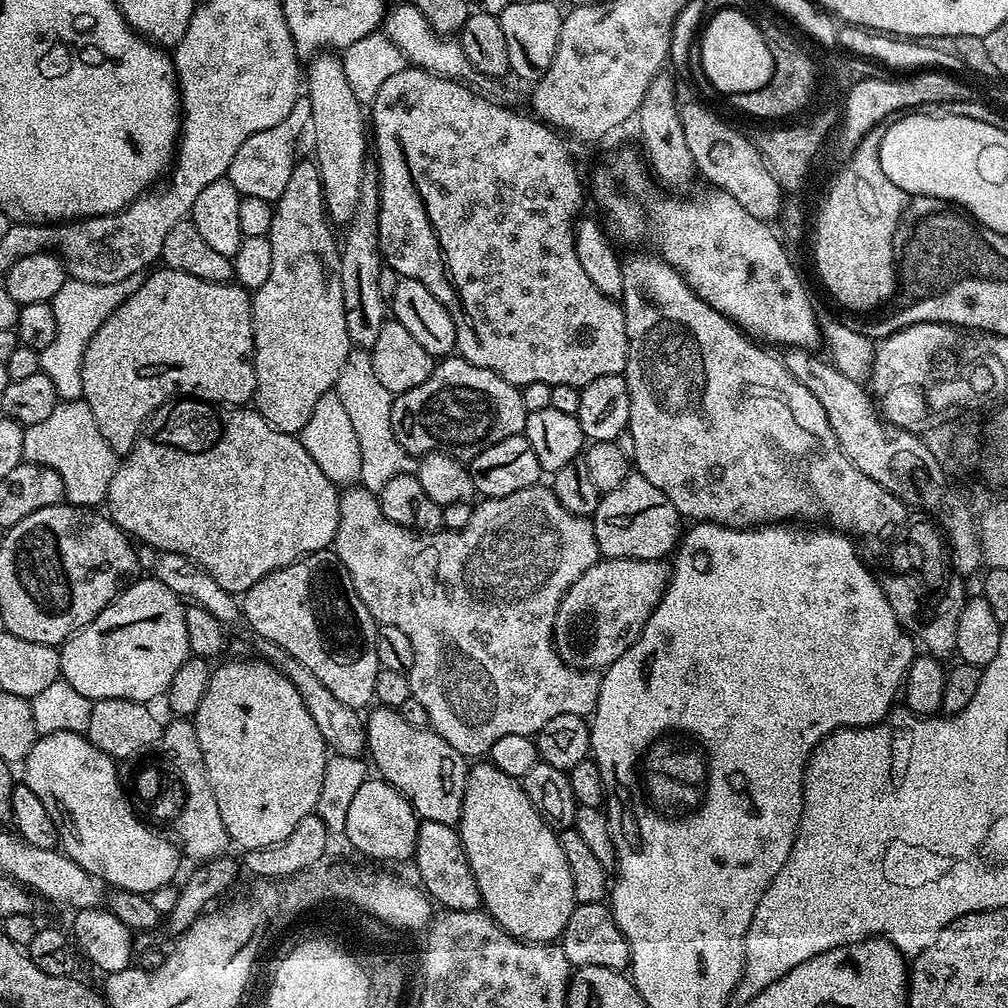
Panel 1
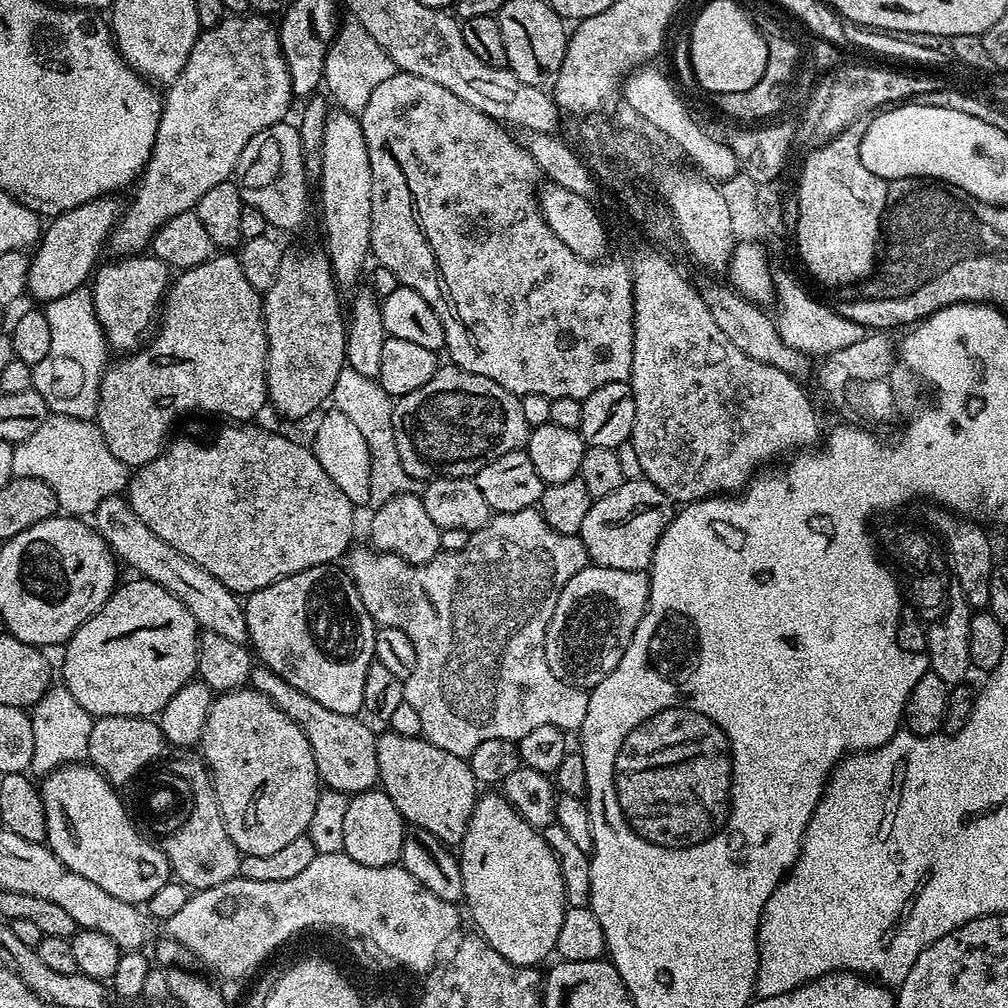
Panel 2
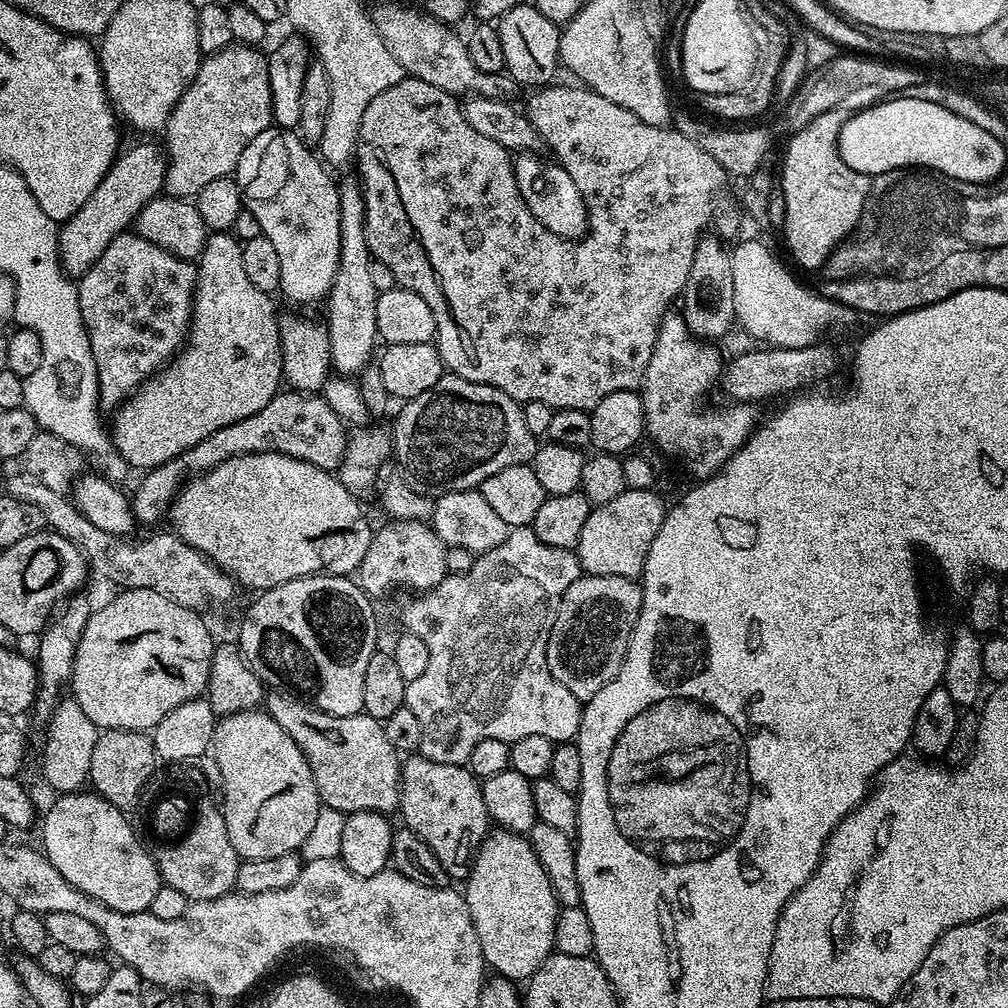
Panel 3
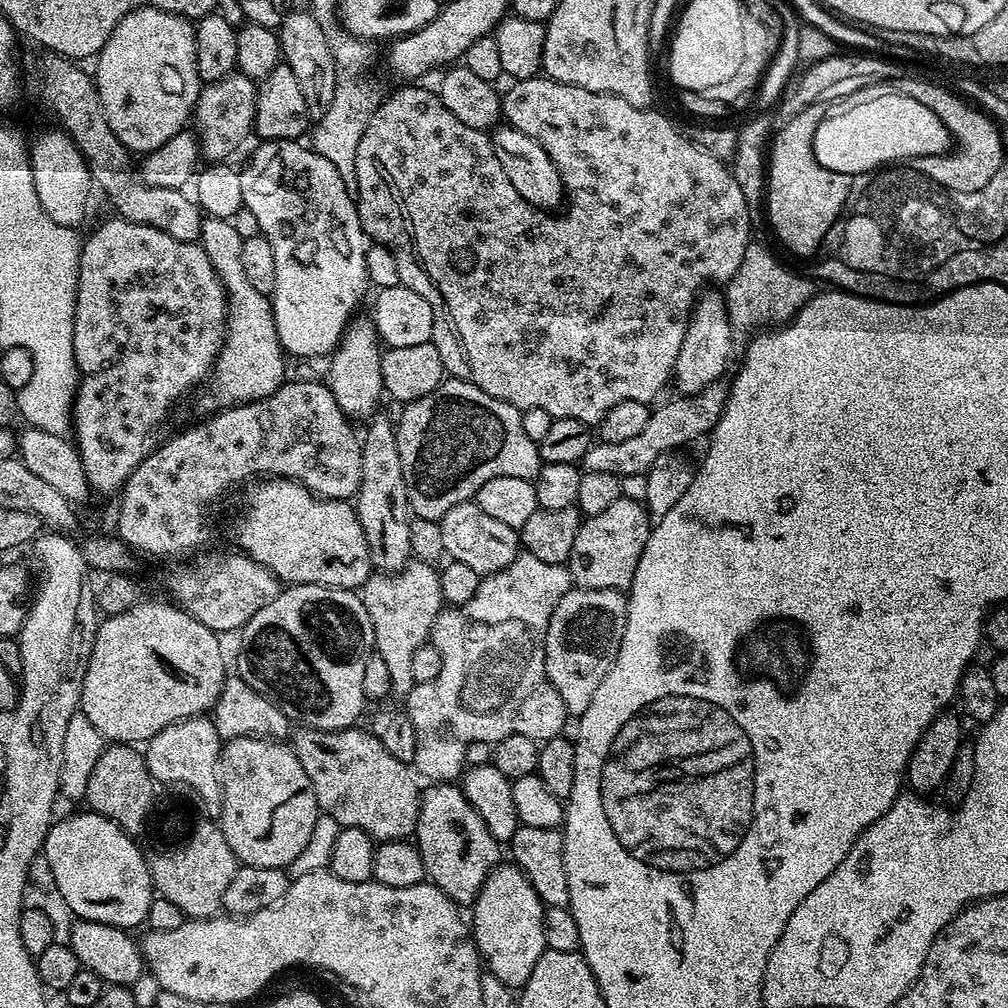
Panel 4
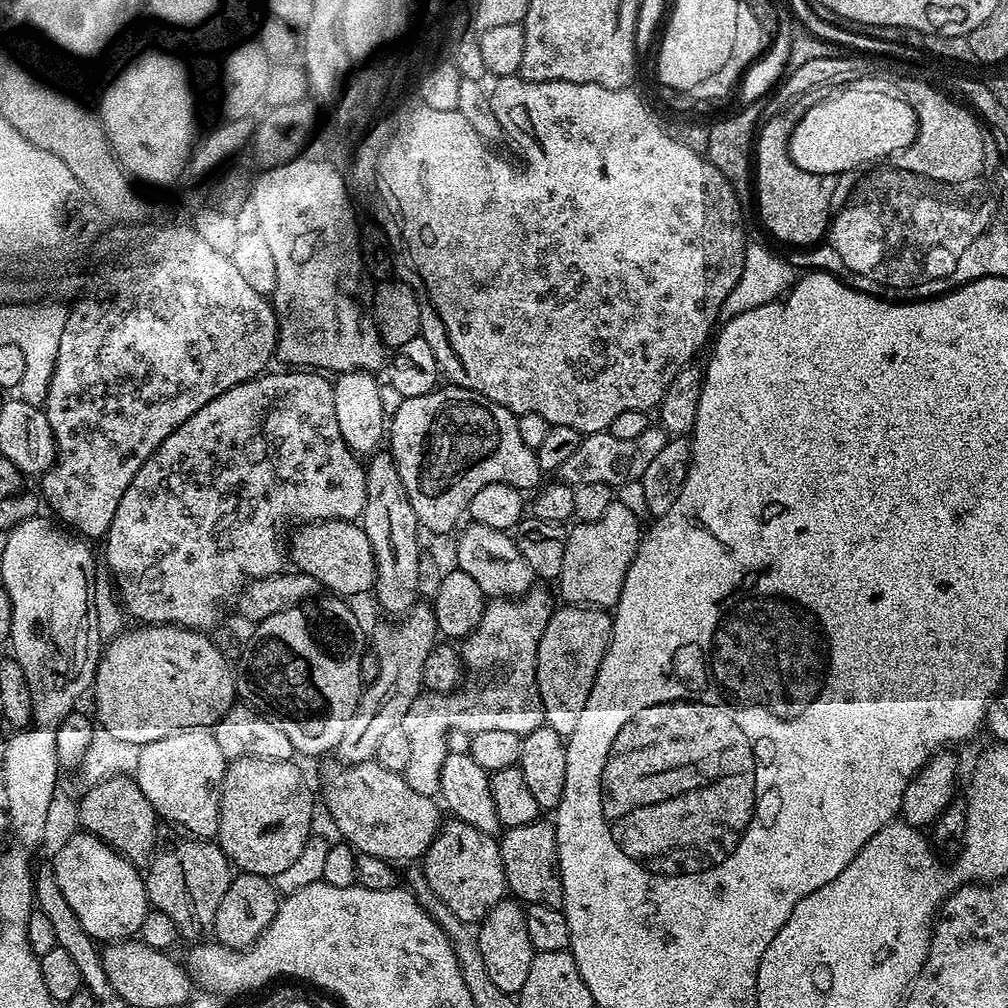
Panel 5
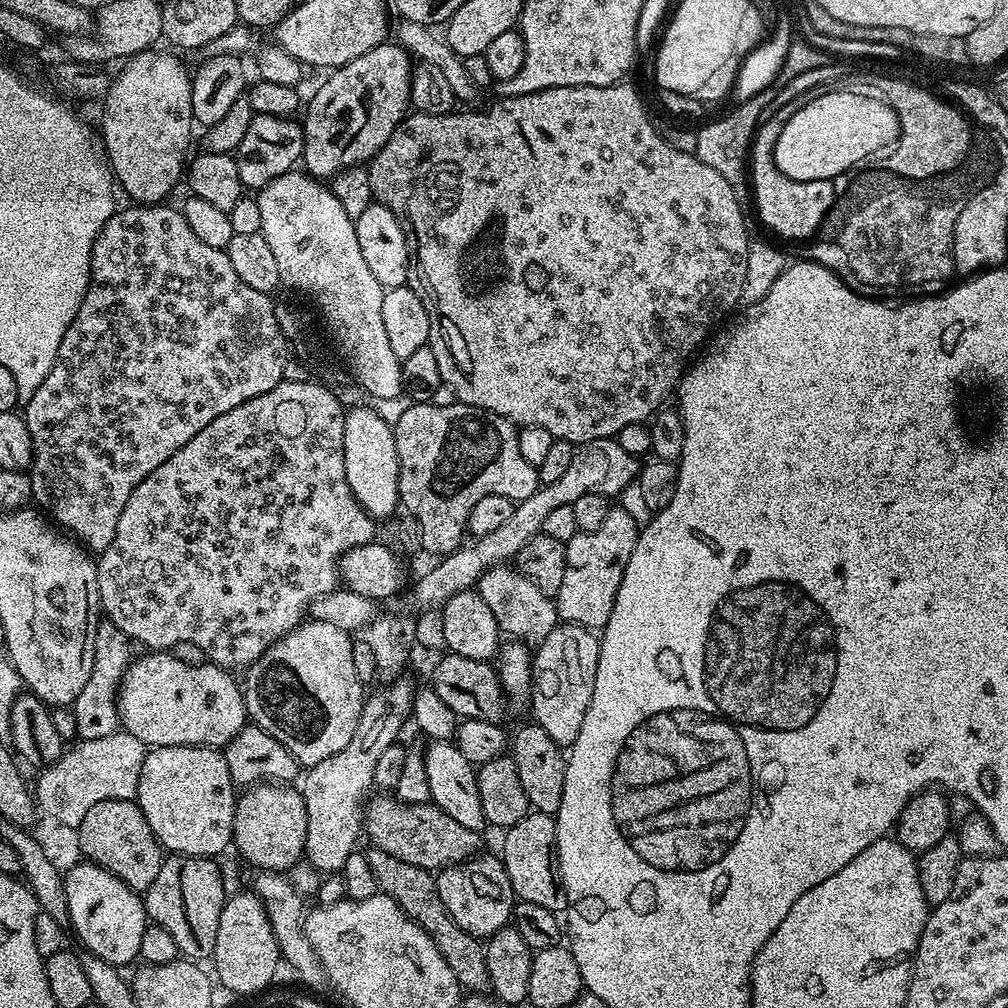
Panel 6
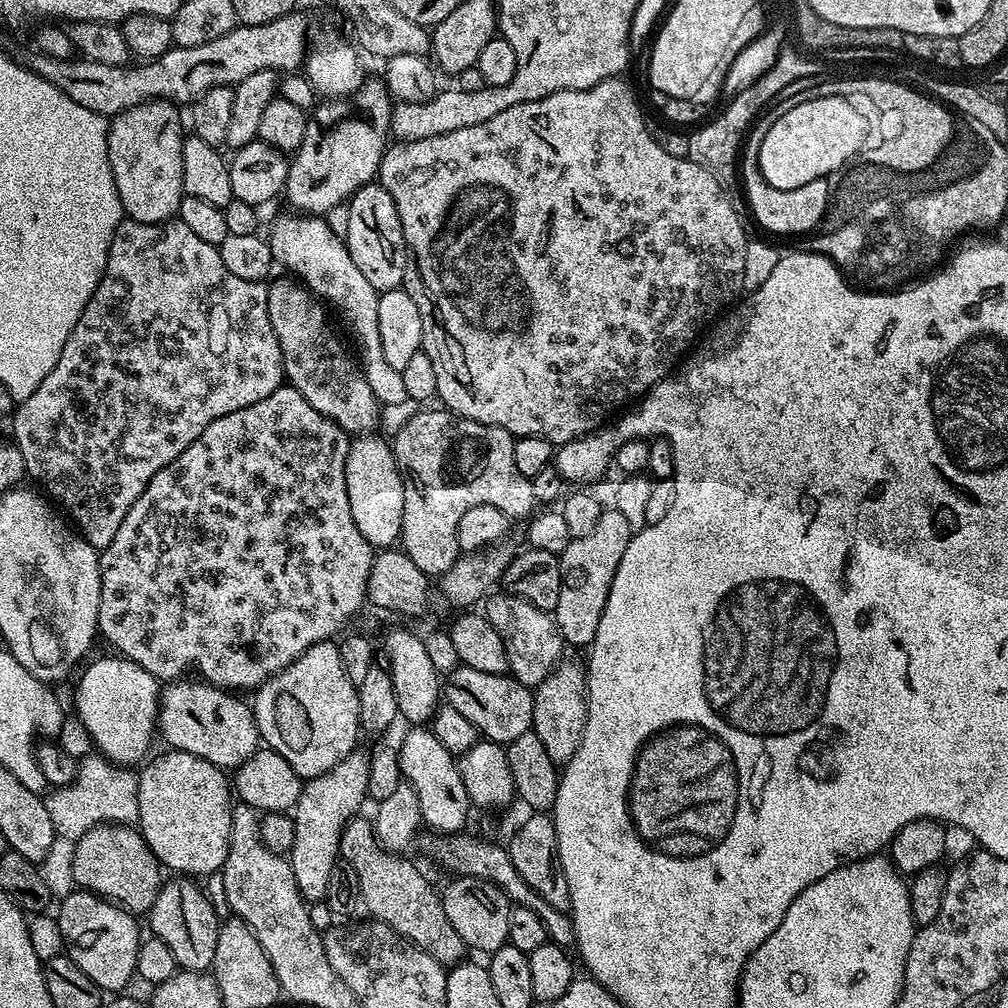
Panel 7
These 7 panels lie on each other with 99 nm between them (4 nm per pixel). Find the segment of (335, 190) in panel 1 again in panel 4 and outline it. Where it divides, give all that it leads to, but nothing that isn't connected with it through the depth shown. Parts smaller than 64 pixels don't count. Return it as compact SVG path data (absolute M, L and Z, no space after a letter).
M357 315L349 323L340 345L330 357L330 363L332 365L328 368L326 383L344 415L356 422L371 417L385 395L382 382L382 341L376 333L376 325L373 324L371 315Z

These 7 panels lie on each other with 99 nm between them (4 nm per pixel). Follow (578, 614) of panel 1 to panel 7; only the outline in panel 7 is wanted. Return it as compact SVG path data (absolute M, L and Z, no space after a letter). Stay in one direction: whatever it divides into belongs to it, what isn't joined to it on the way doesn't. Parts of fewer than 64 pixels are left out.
M561 662L553 668L552 673L534 689L532 698L534 714L532 731L538 734L542 747L557 766L568 763L582 742L582 734L588 717L588 682L583 667Z

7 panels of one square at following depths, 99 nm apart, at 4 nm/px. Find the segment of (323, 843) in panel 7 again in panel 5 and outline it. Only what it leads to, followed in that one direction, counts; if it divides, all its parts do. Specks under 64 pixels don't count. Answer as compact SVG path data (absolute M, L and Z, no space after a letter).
M428 602L417 603L415 608L408 611L408 615L403 617L401 628L391 628L388 624L380 624L376 628L376 633L371 633L370 640L374 645L374 651L378 662L378 678L374 678L372 684L367 685L361 691L360 701L354 710L354 718L350 718L350 726L346 726L346 735L342 738L342 742L338 742L338 746L334 749L335 755L340 755L345 765L366 763L373 759L380 745L380 741L393 726L404 723L406 714L410 710L410 706L420 695L422 695L422 666L426 666L426 658L430 654L430 650L435 648L438 643L438 631L436 626L433 605Z

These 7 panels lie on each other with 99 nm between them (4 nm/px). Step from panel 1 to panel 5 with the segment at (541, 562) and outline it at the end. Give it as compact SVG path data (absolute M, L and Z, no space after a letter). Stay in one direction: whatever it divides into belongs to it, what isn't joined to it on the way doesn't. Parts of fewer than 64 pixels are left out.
M533 590L519 598L496 598L487 605L481 622L466 639L462 647L462 663L466 675L462 687L447 694L425 691L410 706L404 719L406 734L410 734L410 762L403 776L411 789L435 797L440 790L440 771L448 757L448 737L453 731L477 733L482 730L510 730L510 734L528 736L534 730L545 727L544 707L538 690L536 663L538 662L538 642L552 617L554 603L544 592Z

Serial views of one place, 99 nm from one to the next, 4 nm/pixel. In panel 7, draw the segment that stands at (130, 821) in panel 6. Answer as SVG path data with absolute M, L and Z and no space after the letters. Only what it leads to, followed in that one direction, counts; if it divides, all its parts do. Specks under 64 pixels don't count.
M99 824L82 834L75 846L73 882L77 889L93 892L133 914L146 914L152 909L154 898L160 893L162 868L135 827Z

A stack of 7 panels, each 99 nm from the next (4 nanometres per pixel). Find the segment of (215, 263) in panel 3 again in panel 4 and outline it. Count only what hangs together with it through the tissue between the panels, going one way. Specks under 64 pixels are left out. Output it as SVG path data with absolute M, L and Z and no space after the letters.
M209 216L200 228L198 242L206 250L210 258L210 266L218 274L224 287L224 295L228 298L224 345L220 347L216 365L212 367L206 381L208 400L216 410L266 398L274 394L274 390L278 390L286 380L284 376L286 353L278 338L272 301L258 290L254 290L254 286L246 279L242 267L243 241L243 238L234 231L231 220Z

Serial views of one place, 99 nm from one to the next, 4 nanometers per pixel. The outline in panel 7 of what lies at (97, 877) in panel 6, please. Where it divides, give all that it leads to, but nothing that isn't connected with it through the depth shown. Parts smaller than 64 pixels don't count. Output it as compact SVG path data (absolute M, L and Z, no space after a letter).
M74 890L59 901L60 912L55 913L58 926L62 930L64 952L94 982L101 993L120 994L136 976L136 959L142 933L136 925L137 917L125 911L120 905L87 890Z

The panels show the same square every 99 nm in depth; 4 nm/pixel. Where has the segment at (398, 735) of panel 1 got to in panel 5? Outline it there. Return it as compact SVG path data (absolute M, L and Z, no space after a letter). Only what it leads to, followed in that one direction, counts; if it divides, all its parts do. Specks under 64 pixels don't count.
M449 819L441 827L432 845L425 850L422 857L422 871L433 894L451 910L454 915L467 924L475 925L488 915L499 900L505 899L506 885L504 882L504 867L500 853L500 841L496 836L488 836L482 830L470 826L462 820Z

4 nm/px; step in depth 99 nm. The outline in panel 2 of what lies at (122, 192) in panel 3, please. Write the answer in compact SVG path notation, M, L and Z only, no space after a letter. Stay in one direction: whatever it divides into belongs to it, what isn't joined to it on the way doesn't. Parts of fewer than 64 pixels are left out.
M115 195L99 196L74 210L66 210L60 216L47 221L42 235L26 264L28 292L36 300L59 301L64 296L79 293L89 283L98 261L100 250L108 243L108 236L122 215L122 204Z

